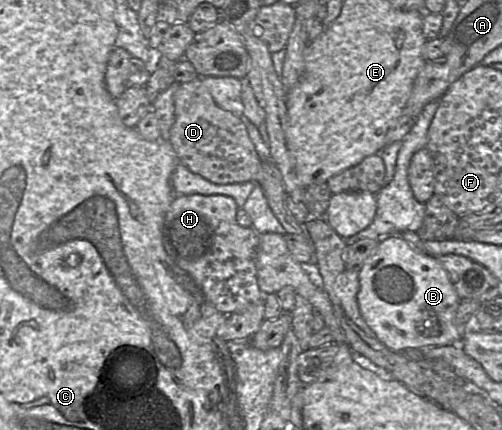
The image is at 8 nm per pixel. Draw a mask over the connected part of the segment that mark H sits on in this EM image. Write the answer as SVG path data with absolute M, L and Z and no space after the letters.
M178 195L165 215L162 241L171 259L193 279L222 314L246 310L264 301L258 287L255 257L259 234L237 223L238 206L226 195Z

